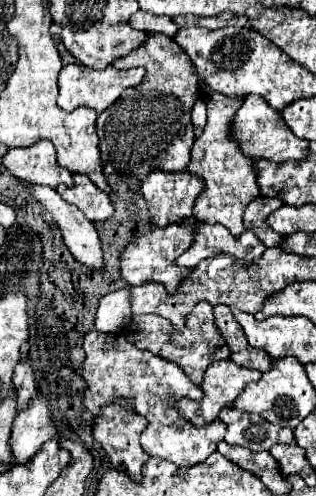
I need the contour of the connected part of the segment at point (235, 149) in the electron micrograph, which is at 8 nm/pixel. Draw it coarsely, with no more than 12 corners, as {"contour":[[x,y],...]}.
{"contour":[[205,87],[207,125],[191,173],[205,181],[193,216],[245,231],[259,185],[255,163],[229,133],[245,97]]}

